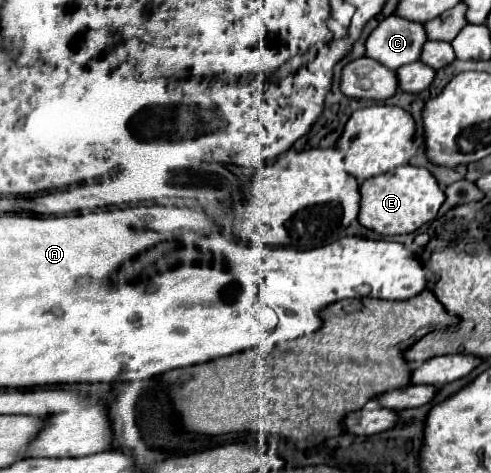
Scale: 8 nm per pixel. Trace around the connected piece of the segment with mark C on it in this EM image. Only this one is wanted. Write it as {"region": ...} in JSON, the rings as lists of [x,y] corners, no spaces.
{"region":[[[398,16],[384,18],[366,38],[364,56],[382,62],[388,70],[416,62],[426,42],[424,26]]]}

